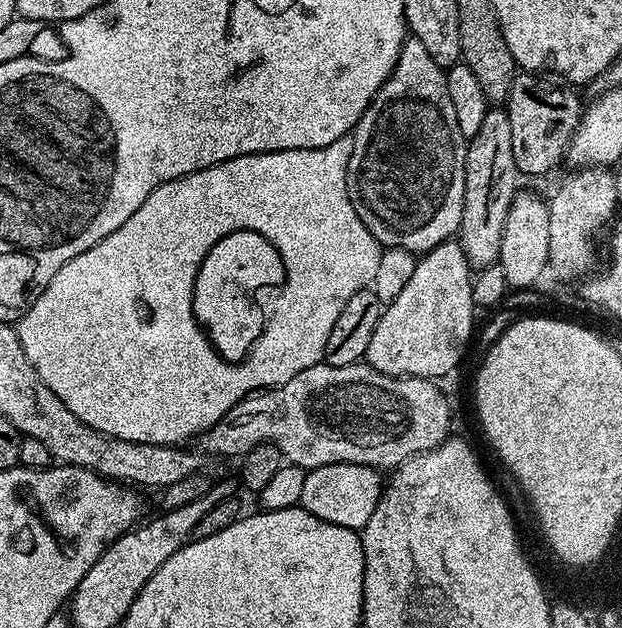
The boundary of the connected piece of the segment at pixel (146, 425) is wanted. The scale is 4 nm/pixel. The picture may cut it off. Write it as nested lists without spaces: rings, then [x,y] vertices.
[[[353,137],[332,140],[324,148],[315,150],[273,150],[267,154],[241,154],[235,158],[224,160],[212,168],[204,168],[200,172],[192,172],[183,178],[172,180],[168,184],[160,184],[112,232],[112,236],[104,236],[100,244],[88,248],[88,252],[80,252],[40,292],[40,296],[28,308],[23,318],[19,318],[16,329],[20,336],[20,344],[40,380],[60,396],[60,400],[84,424],[92,429],[107,434],[109,438],[119,438],[129,442],[143,442],[156,446],[182,446],[189,438],[197,439],[212,424],[228,412],[242,398],[249,398],[255,392],[267,388],[282,386],[292,376],[304,372],[304,368],[312,368],[323,361],[326,356],[328,335],[336,325],[340,312],[344,312],[344,304],[356,296],[356,292],[367,289],[376,276],[376,268],[380,264],[380,256],[384,249],[382,243],[364,228],[364,220],[356,216],[356,208],[352,208],[352,200],[348,196],[348,160],[352,156]]]

